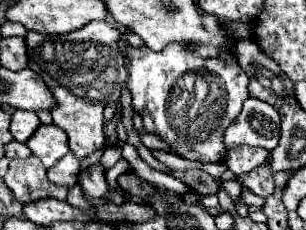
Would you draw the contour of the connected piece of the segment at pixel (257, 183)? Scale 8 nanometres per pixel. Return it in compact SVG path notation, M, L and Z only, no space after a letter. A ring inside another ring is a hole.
M261 165L257 169L253 169L251 173L245 173L237 179L243 187L247 187L249 191L253 191L259 197L269 197L275 183L273 183L273 175L269 171L269 165Z

